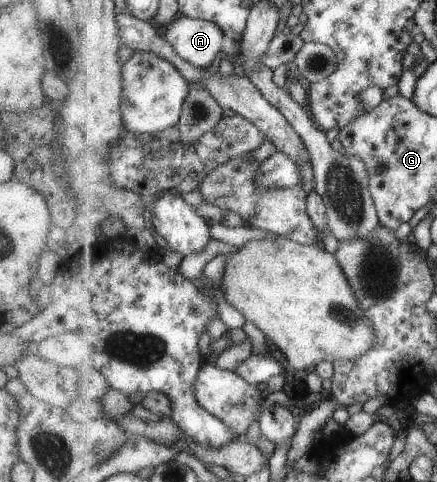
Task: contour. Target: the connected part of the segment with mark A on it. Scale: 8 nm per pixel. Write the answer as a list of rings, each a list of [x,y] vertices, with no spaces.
[[[180,16],[169,26],[165,38],[195,67],[211,67],[220,58],[225,35],[225,30],[212,21]]]

